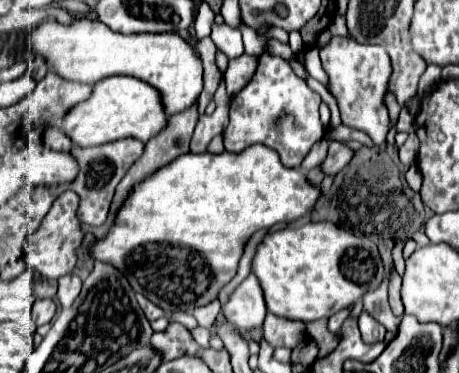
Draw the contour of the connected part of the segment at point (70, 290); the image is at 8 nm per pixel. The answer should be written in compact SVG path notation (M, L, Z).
M65 275L59 281L59 291L57 291L57 301L61 307L69 307L73 299L77 299L81 291L81 279L77 275Z

